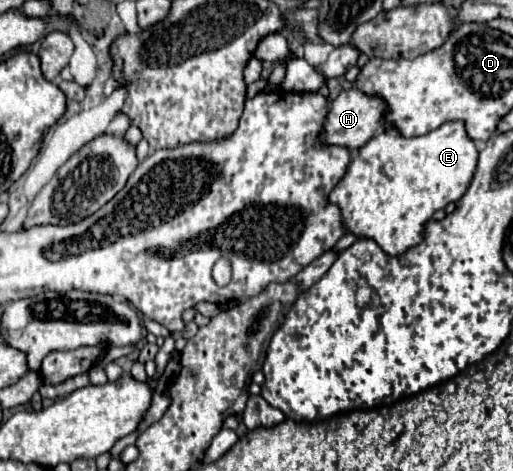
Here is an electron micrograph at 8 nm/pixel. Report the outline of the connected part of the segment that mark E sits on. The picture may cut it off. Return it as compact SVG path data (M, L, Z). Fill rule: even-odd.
M446 122L414 138L404 138L394 128L388 128L358 150L328 200L340 208L344 228L350 234L378 242L388 256L400 256L424 240L426 224L436 210L464 196L476 162L476 146L462 122Z

